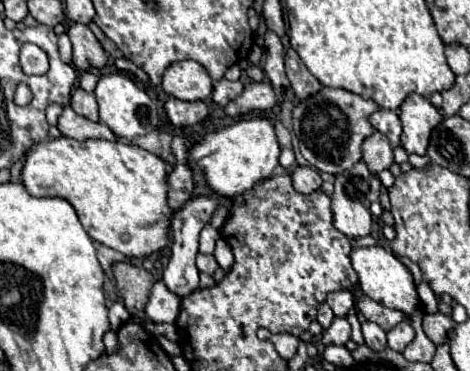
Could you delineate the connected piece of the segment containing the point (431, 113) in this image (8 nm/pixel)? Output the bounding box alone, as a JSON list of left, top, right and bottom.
[400,93,442,155]

